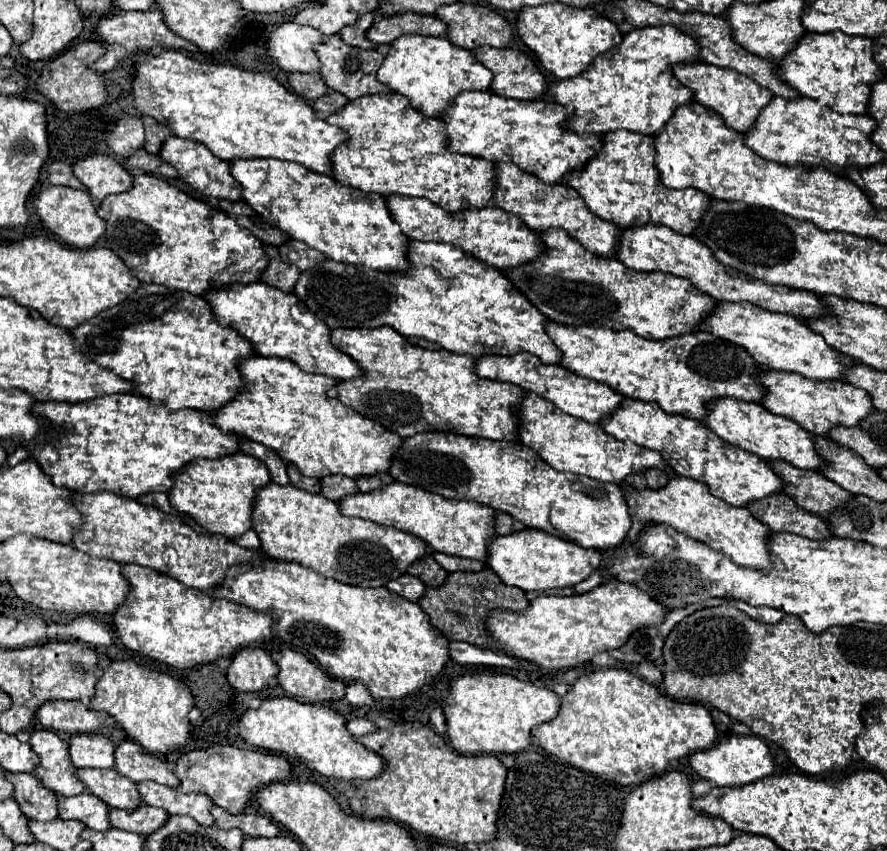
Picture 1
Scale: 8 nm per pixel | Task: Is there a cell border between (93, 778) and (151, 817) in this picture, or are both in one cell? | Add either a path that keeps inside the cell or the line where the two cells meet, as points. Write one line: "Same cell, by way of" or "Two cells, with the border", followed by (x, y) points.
Two cells, with the border (109, 808), (134, 810), (136, 807), (140, 807), (140, 805), (143, 804)

